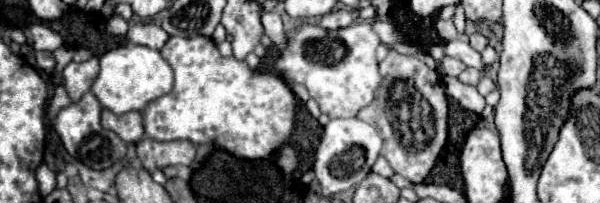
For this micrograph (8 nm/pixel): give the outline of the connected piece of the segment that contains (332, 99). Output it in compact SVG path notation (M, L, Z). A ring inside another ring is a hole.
M354 23L350 27L342 27L336 31L326 31L318 25L302 25L296 29L296 33L288 39L286 49L280 53L280 57L274 63L274 71L292 83L300 83L308 89L310 97L318 103L320 111L328 115L330 119L338 117L356 117L356 113L372 103L376 87L380 85L382 77L378 73L378 61L376 61L376 47L380 43L378 33L374 31L372 23ZM318 39L338 39L344 45L344 57L338 63L328 65L324 63L310 63L306 57L306 43L318 41Z

